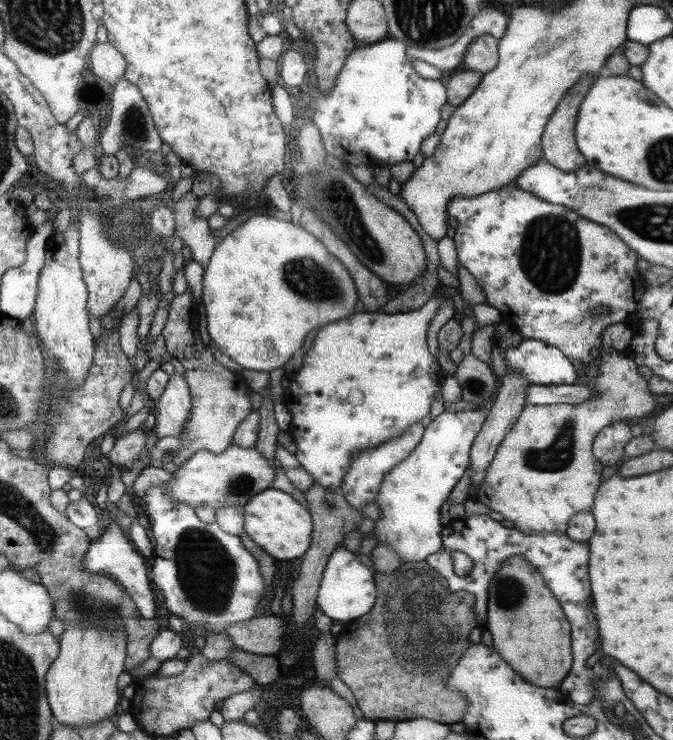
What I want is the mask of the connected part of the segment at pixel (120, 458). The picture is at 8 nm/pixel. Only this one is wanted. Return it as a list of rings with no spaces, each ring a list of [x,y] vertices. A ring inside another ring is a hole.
[[[139,428],[117,438],[114,449],[107,455],[108,462],[125,468],[131,465],[135,459],[148,458],[149,449],[146,448],[148,431]]]

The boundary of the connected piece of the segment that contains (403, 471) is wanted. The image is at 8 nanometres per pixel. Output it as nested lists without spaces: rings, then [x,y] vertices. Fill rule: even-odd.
[[[484,409],[443,411],[433,417],[416,448],[380,485],[376,504],[382,517],[373,531],[378,543],[388,544],[404,562],[420,562],[443,549],[442,516],[440,508],[448,500],[452,488],[464,476],[471,464],[470,452],[487,414]]]

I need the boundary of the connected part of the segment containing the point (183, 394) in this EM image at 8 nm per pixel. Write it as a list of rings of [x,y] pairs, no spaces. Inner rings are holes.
[[[172,374],[167,387],[153,404],[156,417],[155,425],[150,429],[156,438],[174,436],[180,439],[184,424],[188,422],[192,395],[186,380],[180,374]]]

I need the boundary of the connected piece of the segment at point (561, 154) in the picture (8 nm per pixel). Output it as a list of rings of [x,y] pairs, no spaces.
[[[584,74],[563,98],[555,114],[552,114],[543,134],[543,158],[560,170],[577,170],[586,164],[584,156],[576,148],[576,120],[578,108],[598,76]]]

